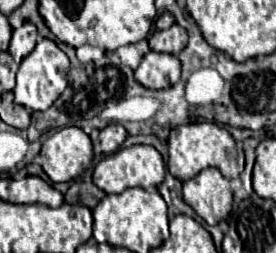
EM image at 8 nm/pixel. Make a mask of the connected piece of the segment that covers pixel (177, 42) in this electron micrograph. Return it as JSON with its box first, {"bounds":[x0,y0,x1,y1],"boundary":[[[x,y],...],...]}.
{"bounds":[149,23,187,55],"boundary":[[[177,23],[165,31],[155,31],[149,39],[149,49],[157,53],[179,55],[185,45],[187,45],[187,31]]]}

